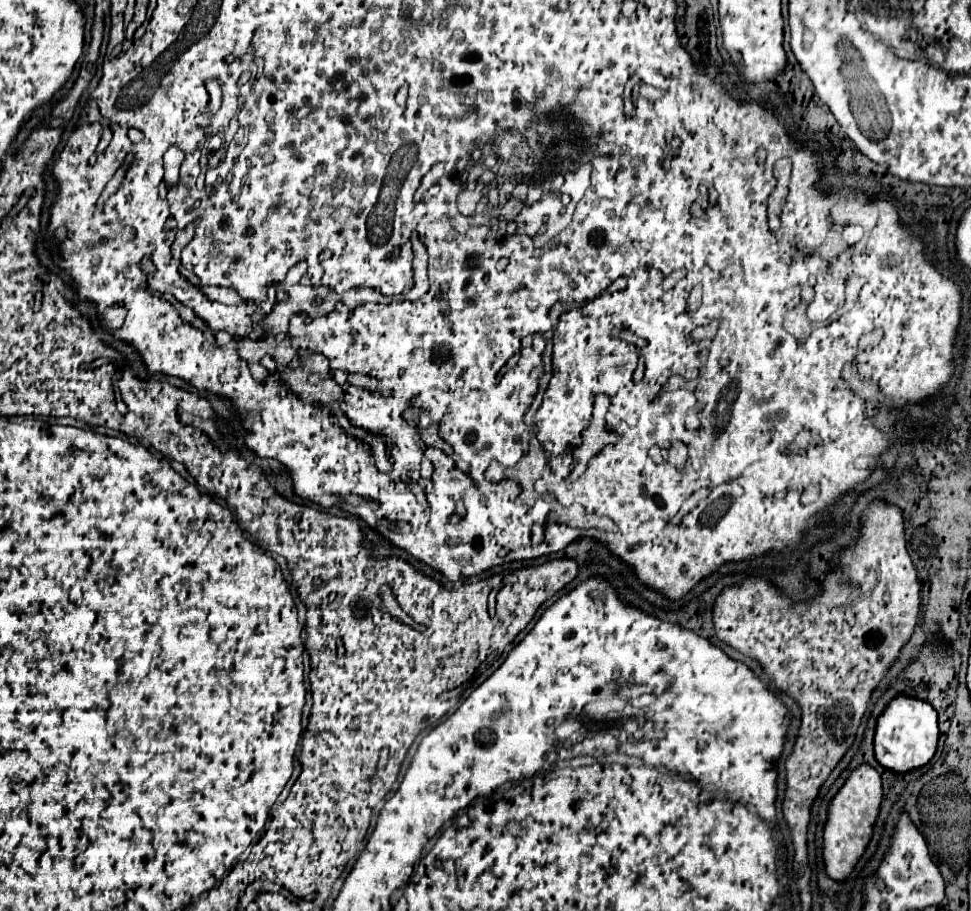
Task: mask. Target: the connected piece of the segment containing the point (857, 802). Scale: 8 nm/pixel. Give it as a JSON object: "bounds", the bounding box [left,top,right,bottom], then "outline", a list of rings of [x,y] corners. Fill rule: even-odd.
{"bounds":[822,763,882,881],"outline":[[[862,763],[856,767],[844,785],[838,789],[834,799],[828,803],[828,819],[824,823],[824,845],[822,845],[822,859],[828,877],[842,881],[850,875],[858,859],[862,857],[866,843],[872,835],[872,825],[878,817],[878,807],[882,801],[882,783],[880,783],[880,773],[868,765]]]}

